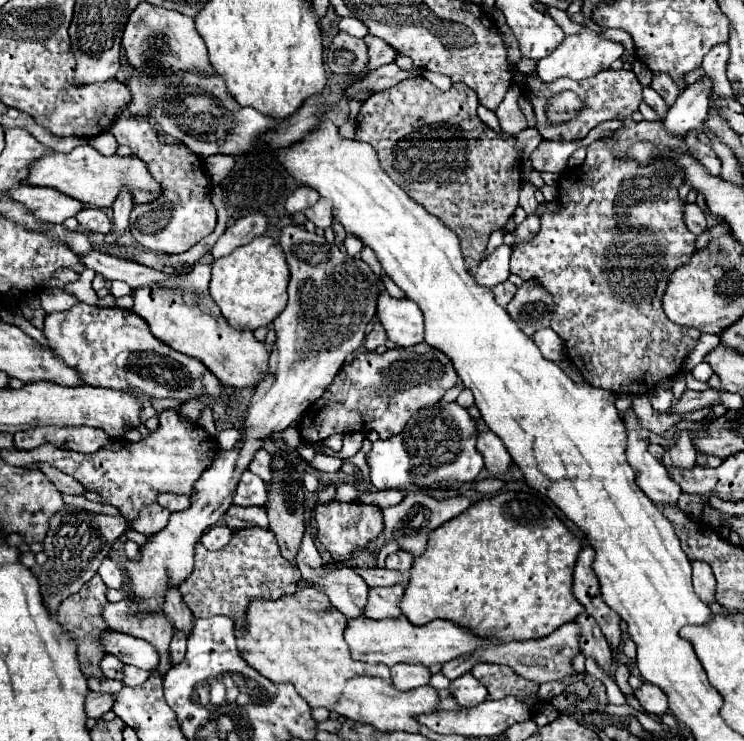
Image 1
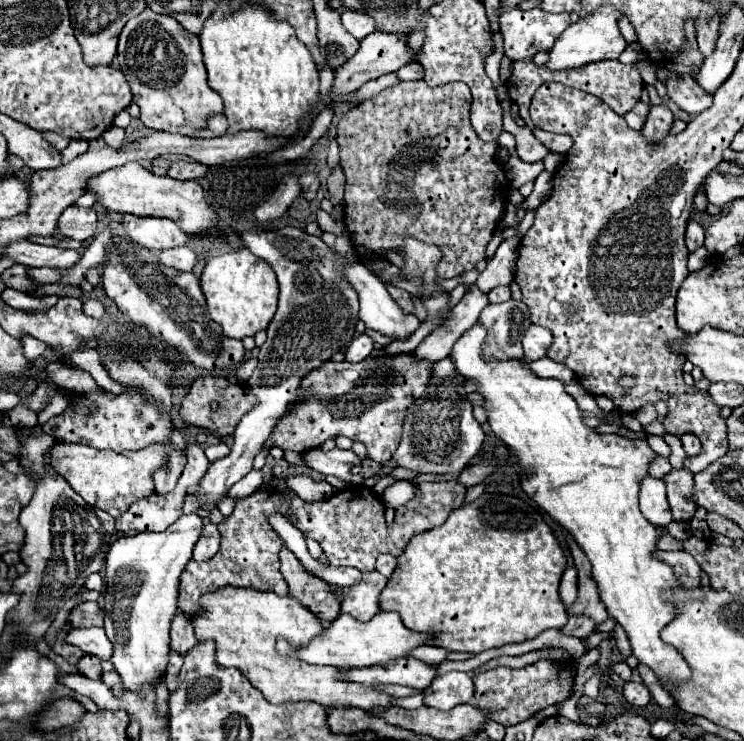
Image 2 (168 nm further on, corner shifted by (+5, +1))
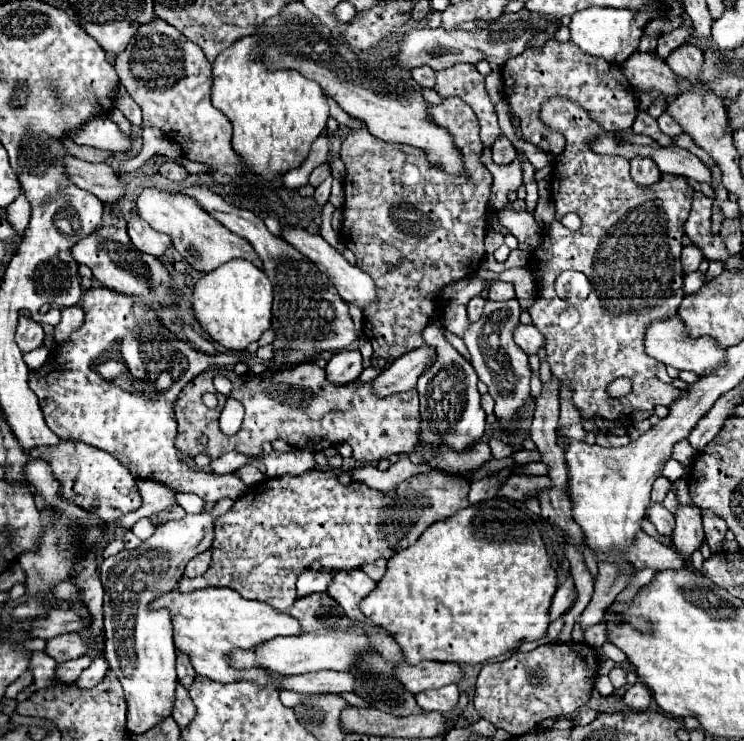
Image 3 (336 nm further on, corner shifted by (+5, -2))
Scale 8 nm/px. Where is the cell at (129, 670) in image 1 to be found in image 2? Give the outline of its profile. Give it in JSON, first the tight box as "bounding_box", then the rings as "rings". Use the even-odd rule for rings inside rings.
{"bounding_box":[101,661,121,687],"rings":[[[103,661],[103,663],[101,663],[101,681],[103,681],[107,687],[121,685],[121,677],[119,677],[117,671],[113,669],[111,661]]]}

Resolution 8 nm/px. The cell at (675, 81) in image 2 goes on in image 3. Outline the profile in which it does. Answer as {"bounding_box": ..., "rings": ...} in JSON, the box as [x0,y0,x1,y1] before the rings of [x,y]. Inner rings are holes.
{"bounding_box":[621,52,679,96],"rings":[[[633,52],[621,64],[621,70],[625,72],[631,86],[639,92],[659,90],[666,96],[679,94],[679,84],[673,70],[655,52]]]}

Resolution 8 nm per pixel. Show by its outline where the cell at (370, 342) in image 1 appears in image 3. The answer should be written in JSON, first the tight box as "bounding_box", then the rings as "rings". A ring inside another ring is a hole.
{"bounding_box":[325,350,363,386],"rings":[[[341,350],[329,360],[325,370],[327,370],[331,382],[337,382],[337,386],[343,382],[353,382],[363,372],[361,352],[359,350]]]}

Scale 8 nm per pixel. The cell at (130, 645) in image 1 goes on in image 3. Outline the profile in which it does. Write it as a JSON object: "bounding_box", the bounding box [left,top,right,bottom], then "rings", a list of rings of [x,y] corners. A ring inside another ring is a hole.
{"bounding_box":[45,634,91,662],"rings":[[[61,634],[57,638],[51,638],[51,642],[47,640],[47,648],[45,648],[45,652],[57,662],[81,658],[89,654],[89,650],[91,650],[91,642],[81,638],[81,634]]]}

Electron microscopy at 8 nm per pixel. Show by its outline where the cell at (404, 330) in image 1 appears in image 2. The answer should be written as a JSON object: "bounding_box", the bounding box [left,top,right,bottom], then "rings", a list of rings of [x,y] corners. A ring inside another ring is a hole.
{"bounding_box":[345,263,421,341],"rings":[[[349,263],[349,267],[345,267],[345,279],[349,279],[349,283],[353,283],[357,295],[359,295],[359,319],[365,323],[365,327],[375,329],[383,335],[389,335],[393,339],[403,341],[405,337],[409,337],[411,333],[415,333],[421,325],[421,321],[415,315],[405,315],[401,311],[401,307],[389,297],[385,285],[377,279],[375,273],[371,273],[363,263]]]}

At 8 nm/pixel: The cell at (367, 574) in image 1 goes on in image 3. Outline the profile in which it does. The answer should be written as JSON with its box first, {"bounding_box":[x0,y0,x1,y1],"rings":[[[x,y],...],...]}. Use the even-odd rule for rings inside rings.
{"bounding_box":[297,568,333,596],"rings":[[[307,568],[297,578],[297,596],[307,596],[313,592],[325,592],[331,580],[333,580],[333,572]]]}

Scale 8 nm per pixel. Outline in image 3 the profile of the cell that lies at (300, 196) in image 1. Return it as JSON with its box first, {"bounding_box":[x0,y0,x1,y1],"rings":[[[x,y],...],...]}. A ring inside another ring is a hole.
{"bounding_box":[309,162,329,188],"rings":[[[325,162],[325,164],[317,166],[317,168],[311,172],[311,176],[309,176],[309,184],[311,184],[313,188],[317,188],[327,176],[329,176],[329,164]]]}

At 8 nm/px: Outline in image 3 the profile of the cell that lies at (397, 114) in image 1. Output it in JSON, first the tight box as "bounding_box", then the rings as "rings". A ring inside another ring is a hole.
{"bounding_box":[341,96,493,358],"rings":[[[459,96],[443,98],[441,104],[429,104],[431,120],[449,130],[455,146],[461,152],[463,174],[451,176],[441,166],[433,166],[427,154],[415,146],[391,144],[375,138],[367,126],[351,130],[343,140],[341,160],[345,162],[347,176],[343,180],[345,204],[343,204],[343,228],[341,236],[345,246],[355,254],[357,266],[365,270],[377,282],[377,302],[373,310],[365,314],[365,338],[373,344],[377,358],[397,358],[417,346],[423,346],[421,332],[429,324],[429,318],[439,310],[433,302],[443,286],[475,274],[475,268],[485,256],[483,238],[487,232],[487,210],[493,176],[481,162],[483,144],[479,140],[479,124],[471,106],[461,102]]]}

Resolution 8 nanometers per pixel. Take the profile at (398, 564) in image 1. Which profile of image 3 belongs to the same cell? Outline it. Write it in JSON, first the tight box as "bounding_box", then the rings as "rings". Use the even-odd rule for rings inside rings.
{"bounding_box":[361,560,387,582],"rings":[[[375,560],[375,562],[369,562],[365,566],[361,566],[361,570],[365,574],[369,574],[375,582],[379,582],[383,576],[385,576],[385,570],[387,570],[387,560]]]}

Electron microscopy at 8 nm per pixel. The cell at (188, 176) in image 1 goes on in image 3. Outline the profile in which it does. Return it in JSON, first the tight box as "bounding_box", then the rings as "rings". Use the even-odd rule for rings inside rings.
{"bounding_box":[127,218,173,256],"rings":[[[131,218],[127,222],[127,232],[129,232],[129,238],[133,242],[133,246],[141,252],[147,252],[147,254],[153,254],[153,256],[161,256],[167,248],[173,246],[171,242],[171,236],[163,234],[163,232],[157,232],[153,230],[149,224],[141,222],[141,218]]]}

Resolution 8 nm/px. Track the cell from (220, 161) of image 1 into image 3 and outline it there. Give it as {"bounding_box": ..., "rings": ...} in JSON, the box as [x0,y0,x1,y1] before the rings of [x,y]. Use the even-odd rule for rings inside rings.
{"bounding_box":[159,162,189,182],"rings":[[[163,162],[161,164],[161,168],[159,168],[159,172],[165,176],[165,178],[169,178],[169,180],[173,180],[173,182],[181,182],[181,180],[185,180],[187,176],[189,176],[189,172],[181,166],[181,164],[177,164],[177,162]]]}

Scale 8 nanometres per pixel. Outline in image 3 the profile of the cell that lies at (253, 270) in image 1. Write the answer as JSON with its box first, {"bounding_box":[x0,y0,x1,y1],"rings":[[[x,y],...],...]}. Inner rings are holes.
{"bounding_box":[191,258,273,350],"rings":[[[235,258],[205,274],[195,284],[191,302],[195,318],[213,340],[229,350],[245,350],[249,342],[257,342],[271,326],[273,286],[261,268],[243,258]]]}

